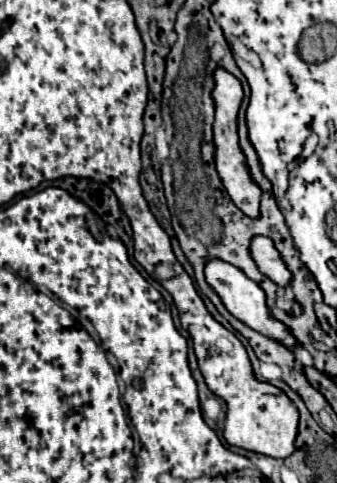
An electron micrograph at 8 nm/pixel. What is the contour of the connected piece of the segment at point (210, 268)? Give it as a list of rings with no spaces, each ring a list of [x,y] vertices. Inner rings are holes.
[[[217,258],[207,260],[207,262],[205,262],[205,280],[207,280],[207,284],[217,292],[217,296],[221,298],[221,302],[225,304],[225,308],[227,308],[235,318],[239,318],[241,322],[245,322],[249,328],[253,328],[253,330],[257,330],[257,332],[261,332],[261,334],[265,334],[265,336],[269,336],[269,338],[273,338],[273,340],[277,340],[277,342],[289,346],[291,350],[297,346],[297,342],[295,342],[295,338],[291,336],[291,332],[289,332],[281,322],[277,322],[277,320],[273,320],[273,318],[269,316],[267,304],[265,304],[265,298],[263,298],[263,296],[265,296],[263,290],[261,290],[253,280],[249,280],[239,268],[231,266],[229,262],[217,260]]]

